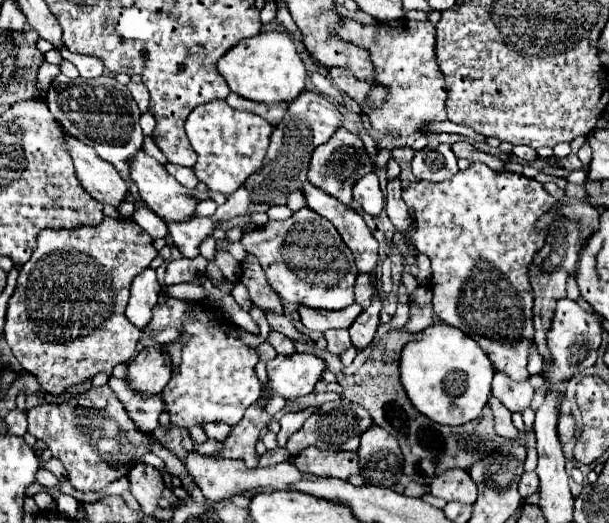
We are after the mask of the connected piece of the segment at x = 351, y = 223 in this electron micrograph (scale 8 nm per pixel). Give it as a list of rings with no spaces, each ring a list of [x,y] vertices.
[[[310,183],[304,185],[304,195],[310,209],[334,223],[348,249],[354,253],[358,271],[368,273],[372,281],[378,281],[378,241],[370,233],[362,215],[338,199],[332,199],[332,195],[324,195],[324,191],[318,191],[318,187],[312,187]]]

